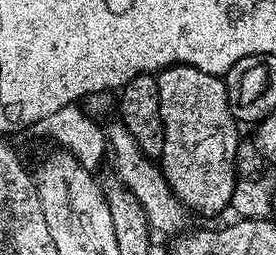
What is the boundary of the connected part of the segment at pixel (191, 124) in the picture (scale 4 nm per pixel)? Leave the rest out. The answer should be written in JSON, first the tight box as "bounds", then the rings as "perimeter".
{"bounds":[157,63,239,215],"perimeter":[[[182,63],[176,67],[166,67],[157,75],[159,85],[159,105],[163,117],[163,153],[159,160],[161,172],[177,200],[186,208],[198,211],[201,215],[217,215],[224,207],[233,202],[234,195],[239,191],[239,180],[234,167],[236,147],[239,140],[239,124],[231,113],[227,101],[227,89],[222,76],[203,73],[194,67]]]}

